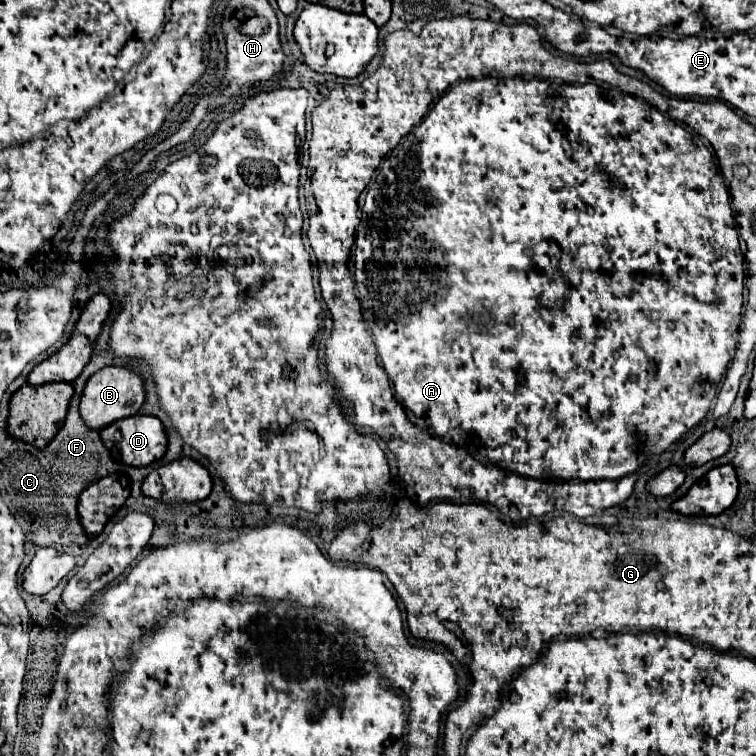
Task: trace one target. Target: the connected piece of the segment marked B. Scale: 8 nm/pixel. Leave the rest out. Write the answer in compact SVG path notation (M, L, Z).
M104 367L98 373L94 373L84 387L80 399L80 417L88 429L100 431L118 419L136 415L142 403L144 403L144 385L134 371L126 367Z

